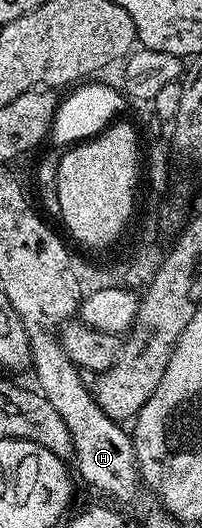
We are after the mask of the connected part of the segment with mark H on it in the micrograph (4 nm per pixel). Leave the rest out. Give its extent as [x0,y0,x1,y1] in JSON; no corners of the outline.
[20,319,140,503]

